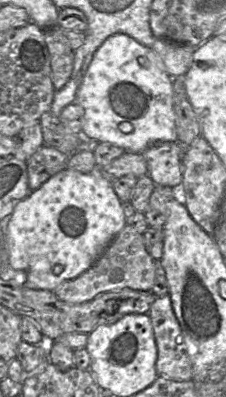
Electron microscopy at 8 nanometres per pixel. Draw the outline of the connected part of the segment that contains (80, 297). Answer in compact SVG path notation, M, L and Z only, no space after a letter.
M126 225L106 252L86 272L69 281L64 281L54 291L62 301L80 304L95 299L102 293L130 288L151 291L155 280L155 260L148 253L143 234Z

